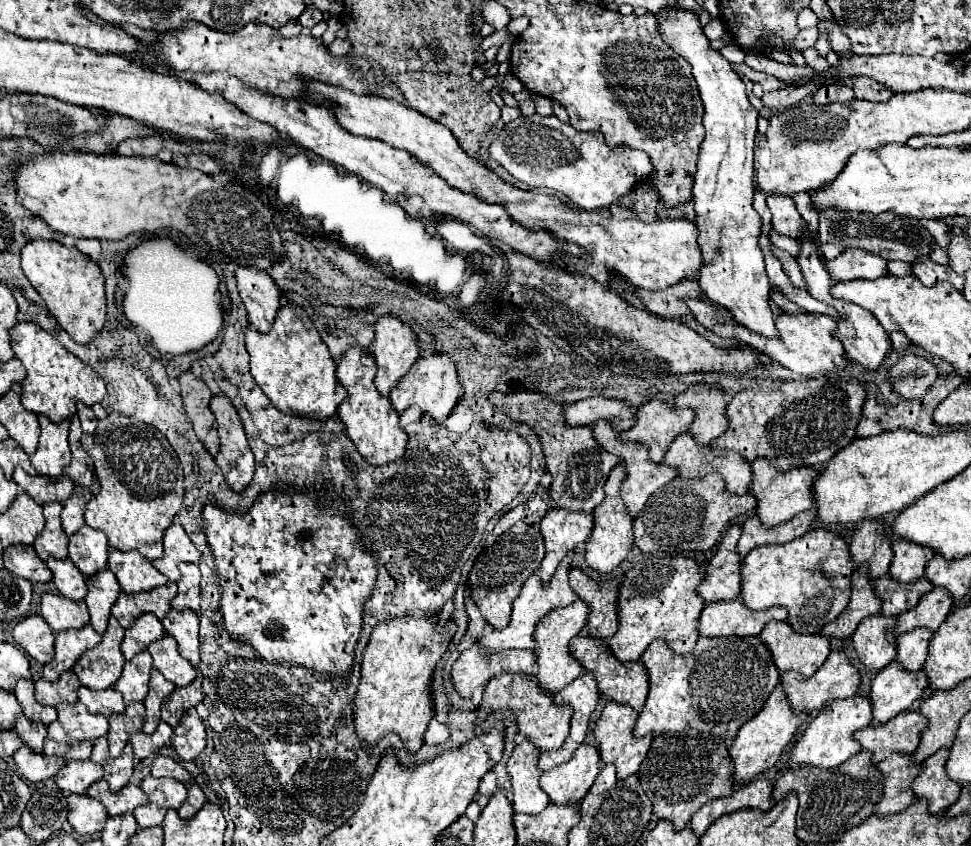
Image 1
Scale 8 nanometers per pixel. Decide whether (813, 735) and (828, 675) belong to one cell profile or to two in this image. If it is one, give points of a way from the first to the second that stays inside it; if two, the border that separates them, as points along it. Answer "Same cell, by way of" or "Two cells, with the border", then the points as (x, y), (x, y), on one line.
Two cells, with the border (814, 715), (817, 714), (823, 708), (823, 705), (826, 705), (828, 702), (831, 702), (835, 699), (851, 698), (852, 696), (855, 696), (858, 693)

